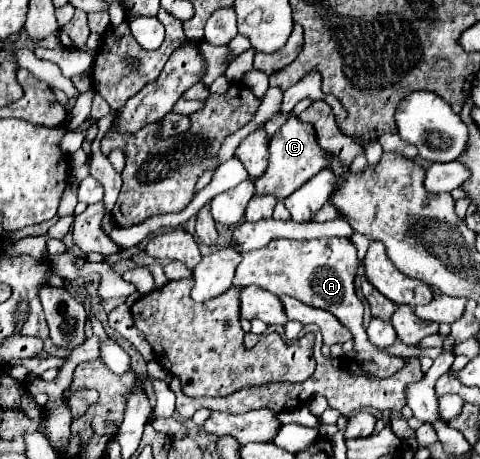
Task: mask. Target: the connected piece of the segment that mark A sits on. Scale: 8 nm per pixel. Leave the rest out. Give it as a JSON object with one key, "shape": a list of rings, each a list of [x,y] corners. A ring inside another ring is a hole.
{"shape":[[[321,237],[309,241],[293,241],[293,239],[273,239],[267,247],[249,251],[243,255],[243,261],[237,265],[233,285],[247,287],[257,285],[271,291],[277,297],[289,295],[299,299],[301,303],[329,309],[351,333],[357,351],[357,361],[365,373],[371,377],[389,377],[399,367],[403,367],[401,357],[393,357],[373,347],[367,339],[363,327],[363,303],[355,293],[355,273],[359,267],[357,249],[351,239],[345,237]]]}

